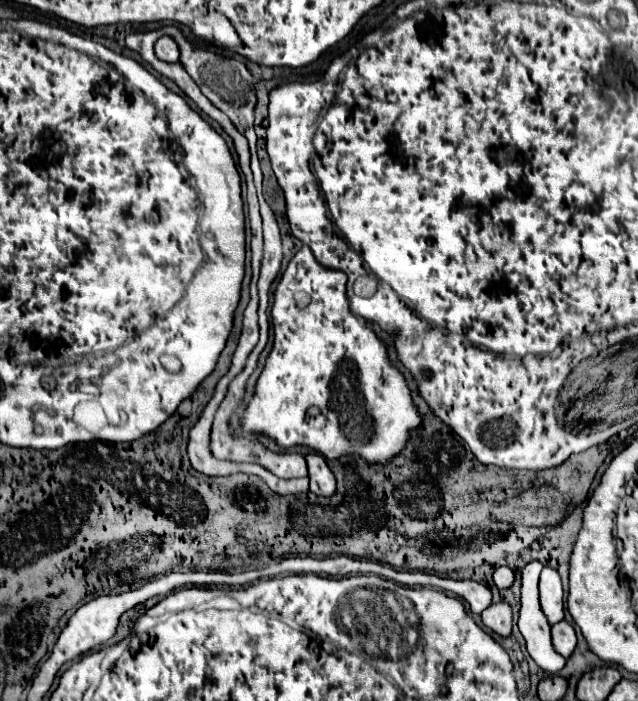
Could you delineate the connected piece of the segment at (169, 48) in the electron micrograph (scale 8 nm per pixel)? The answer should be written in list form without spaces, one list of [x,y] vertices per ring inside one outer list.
[[[162,36],[154,44],[154,54],[158,60],[164,60],[164,62],[178,62],[178,56],[180,56],[176,42],[172,42],[168,36]]]

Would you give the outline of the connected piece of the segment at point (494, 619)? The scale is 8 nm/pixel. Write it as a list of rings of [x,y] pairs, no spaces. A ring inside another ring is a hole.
[[[506,602],[492,604],[482,612],[482,622],[486,628],[496,632],[498,636],[510,636],[510,632],[512,632],[512,608]]]

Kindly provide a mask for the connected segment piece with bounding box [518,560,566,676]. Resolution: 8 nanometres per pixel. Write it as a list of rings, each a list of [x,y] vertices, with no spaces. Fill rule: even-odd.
[[[538,560],[526,564],[520,572],[522,576],[522,594],[520,594],[520,618],[518,628],[526,640],[526,650],[532,660],[548,674],[558,674],[566,660],[556,654],[550,640],[550,626],[544,618],[544,612],[538,602],[538,578],[542,572],[542,564]]]

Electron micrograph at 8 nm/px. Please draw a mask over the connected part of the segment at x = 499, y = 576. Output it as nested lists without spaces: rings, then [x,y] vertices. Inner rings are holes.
[[[500,566],[500,568],[494,570],[492,580],[494,580],[494,584],[496,584],[500,590],[502,590],[502,588],[510,588],[512,582],[514,582],[514,572],[512,572],[510,568],[506,568],[506,566]]]

